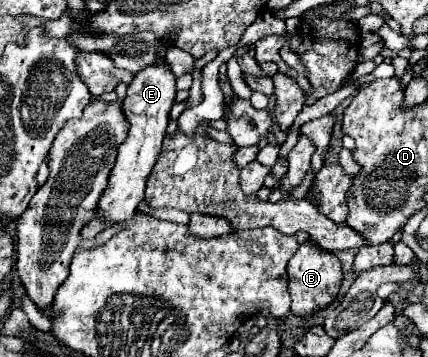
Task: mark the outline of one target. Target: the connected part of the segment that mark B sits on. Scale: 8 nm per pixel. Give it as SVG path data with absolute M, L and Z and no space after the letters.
M306 241L298 247L288 263L288 291L292 295L292 313L296 317L308 317L328 307L338 295L342 283L342 263L332 251L324 251L314 241Z

